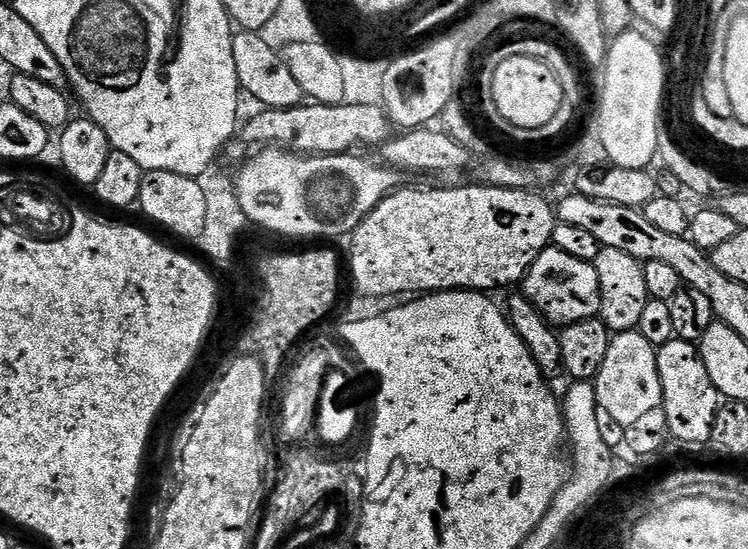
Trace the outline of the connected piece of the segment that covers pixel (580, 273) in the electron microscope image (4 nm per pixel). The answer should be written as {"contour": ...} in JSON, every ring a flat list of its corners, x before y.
{"contour":[[555,246,545,248,528,269,522,281,522,295,552,326,582,322,600,315,600,287,595,263,570,258,570,254]]}

